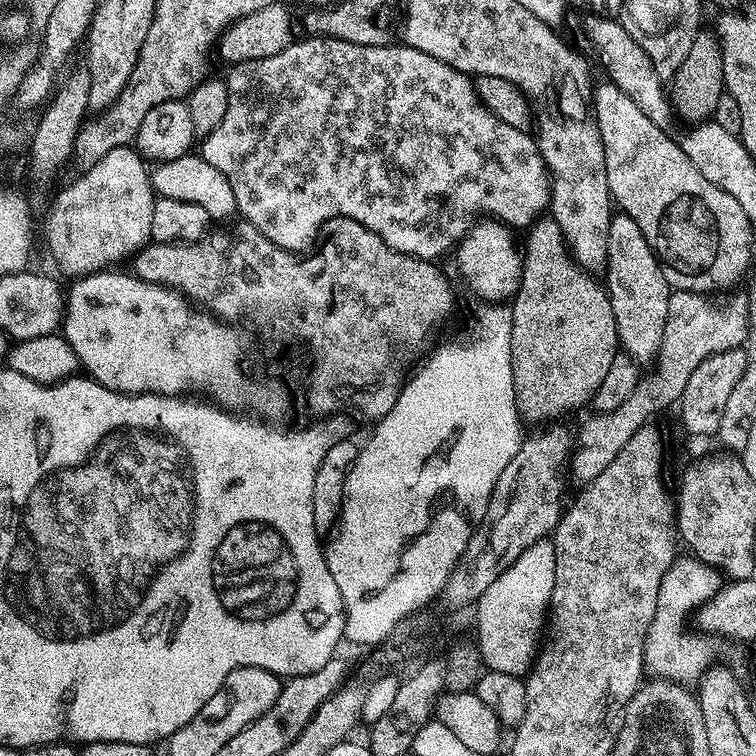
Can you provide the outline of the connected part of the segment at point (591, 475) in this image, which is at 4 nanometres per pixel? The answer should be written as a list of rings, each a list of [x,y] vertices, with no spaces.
[[[676,290],[671,293],[661,346],[654,357],[656,369],[649,376],[648,373],[641,375],[630,396],[620,406],[609,412],[592,414],[581,426],[580,437],[575,437],[570,452],[570,470],[572,466],[572,476],[580,480],[581,485],[598,478],[598,474],[602,474],[602,470],[606,470],[606,466],[618,458],[628,439],[653,419],[655,412],[671,404],[673,407],[679,401],[682,390],[686,390],[686,382],[690,382],[690,374],[694,374],[694,370],[698,370],[706,358],[743,345],[747,328],[745,313],[740,310],[724,313],[708,300],[711,299],[698,292]]]

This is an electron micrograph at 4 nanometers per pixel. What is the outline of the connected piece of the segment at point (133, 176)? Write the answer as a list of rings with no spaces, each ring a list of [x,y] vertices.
[[[125,146],[110,150],[94,167],[81,171],[73,184],[68,184],[56,196],[48,221],[44,224],[44,236],[48,239],[48,252],[52,260],[71,278],[92,276],[96,272],[115,269],[125,260],[131,261],[136,253],[152,240],[150,221],[154,218],[154,202],[158,198],[152,191],[152,177],[146,161],[135,147]]]

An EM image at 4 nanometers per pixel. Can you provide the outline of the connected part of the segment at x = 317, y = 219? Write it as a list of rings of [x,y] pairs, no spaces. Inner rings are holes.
[[[312,34],[309,35],[309,37],[309,40],[297,39],[290,46],[286,46],[286,50],[282,50],[278,54],[270,54],[270,58],[244,60],[241,64],[235,65],[235,67],[229,71],[232,73],[230,73],[229,76],[226,76],[226,83],[228,86],[228,105],[226,106],[226,114],[222,118],[222,122],[218,122],[218,126],[214,126],[214,130],[211,134],[203,137],[201,144],[204,145],[202,145],[201,148],[199,145],[198,148],[199,155],[203,156],[206,162],[210,162],[210,166],[214,166],[214,170],[222,170],[222,174],[226,174],[226,182],[230,182],[230,190],[234,190],[234,202],[236,203],[237,213],[239,213],[247,223],[255,226],[262,234],[266,234],[266,238],[270,238],[270,242],[274,242],[280,248],[285,248],[287,252],[294,252],[297,254],[307,253],[309,249],[317,243],[320,235],[320,227],[322,227],[324,223],[330,218],[345,216],[346,218],[354,218],[354,222],[358,222],[363,228],[368,228],[371,232],[376,232],[378,238],[382,238],[382,242],[386,242],[386,246],[390,246],[394,250],[405,252],[411,256],[417,256],[423,260],[436,262],[441,259],[439,256],[442,255],[447,248],[452,250],[459,245],[460,241],[463,240],[465,233],[468,232],[470,225],[481,214],[489,214],[491,217],[497,218],[498,220],[513,226],[515,229],[519,230],[519,228],[521,228],[521,230],[524,230],[527,229],[541,213],[543,213],[540,212],[543,208],[545,211],[545,209],[551,205],[552,186],[548,175],[548,166],[540,153],[539,143],[537,143],[529,133],[518,130],[514,126],[508,126],[506,122],[502,122],[502,118],[498,118],[495,113],[491,112],[483,101],[480,100],[480,95],[476,92],[473,77],[469,76],[468,73],[459,72],[454,66],[450,66],[438,58],[430,58],[430,54],[422,54],[422,50],[414,50],[400,42],[383,44],[382,46],[362,46],[358,42],[339,40],[338,37],[334,36]]]

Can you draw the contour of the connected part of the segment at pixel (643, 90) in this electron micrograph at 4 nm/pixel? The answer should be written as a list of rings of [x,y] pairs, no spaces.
[[[589,17],[586,24],[586,30],[589,38],[600,52],[606,68],[610,74],[611,83],[616,84],[622,94],[626,94],[630,98],[630,102],[634,102],[634,106],[638,106],[638,110],[642,110],[642,114],[646,114],[646,118],[650,118],[650,122],[654,122],[654,126],[668,130],[671,129],[672,116],[674,117],[674,107],[670,99],[669,93],[666,91],[665,81],[662,80],[654,68],[653,62],[646,55],[646,50],[630,37],[630,32],[624,28],[624,25],[617,19],[611,17]]]

